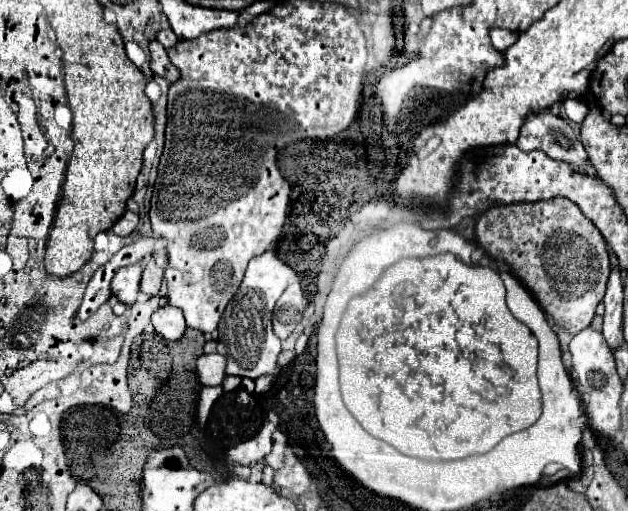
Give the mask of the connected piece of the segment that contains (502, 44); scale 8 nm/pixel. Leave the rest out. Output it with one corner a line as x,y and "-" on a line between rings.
499,27
491,29
491,41
493,41
495,49
499,49
499,51
505,51
507,47
511,47
517,41
517,37
519,35
509,29
499,29

